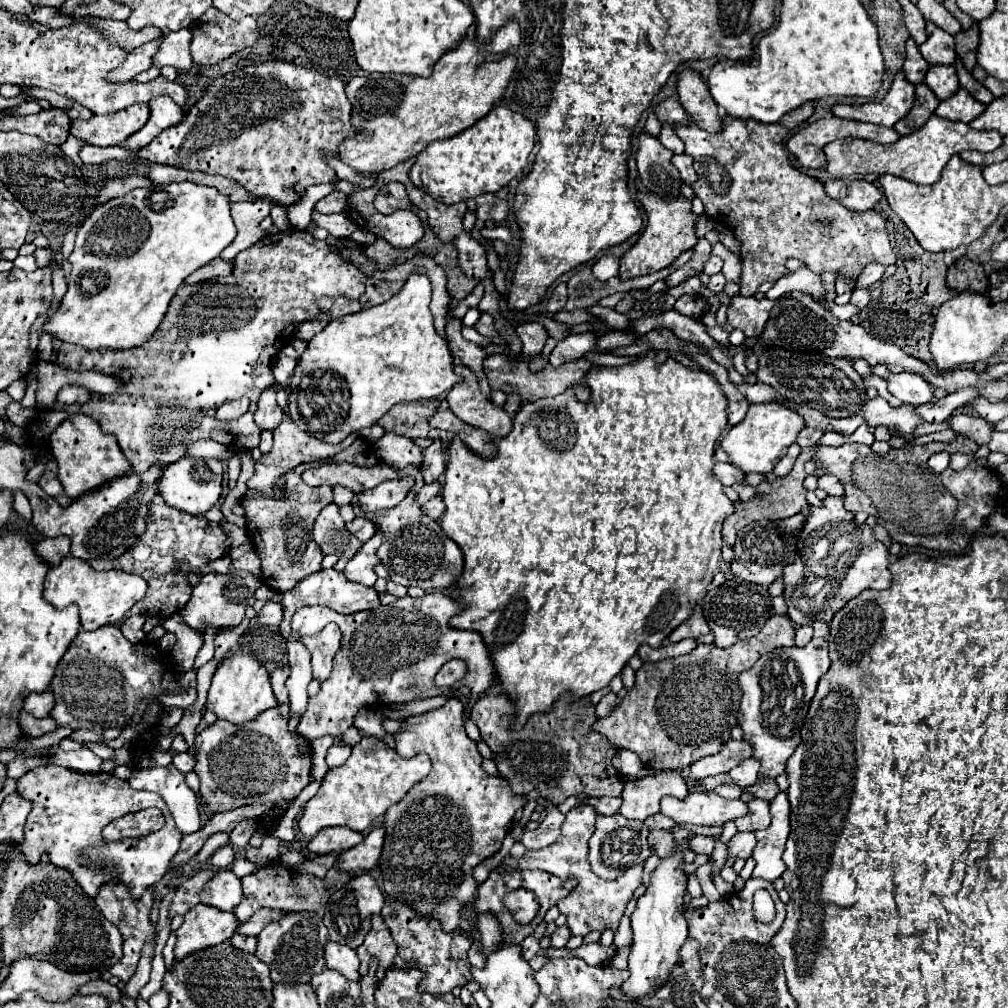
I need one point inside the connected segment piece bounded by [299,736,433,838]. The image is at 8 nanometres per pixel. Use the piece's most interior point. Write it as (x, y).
(375, 777)

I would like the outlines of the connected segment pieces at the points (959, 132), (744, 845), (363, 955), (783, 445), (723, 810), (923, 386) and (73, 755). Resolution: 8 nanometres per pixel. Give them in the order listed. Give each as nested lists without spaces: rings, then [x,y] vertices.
[[[933,114],[919,130],[901,136],[899,142],[893,144],[877,144],[863,138],[843,138],[827,144],[827,172],[835,178],[851,178],[861,174],[893,174],[917,184],[935,184],[941,178],[941,170],[953,154],[959,154],[961,150],[993,152],[1001,146],[1001,142],[1003,138],[995,130],[977,132],[969,124],[943,120]]]
[[[737,832],[727,846],[729,858],[743,858],[743,860],[749,858],[755,844],[757,844],[757,840],[755,840],[753,832]]]
[[[373,914],[371,920],[371,930],[365,936],[363,944],[357,948],[357,956],[361,960],[361,974],[367,974],[369,970],[369,960],[375,956],[379,960],[379,968],[377,968],[377,978],[381,980],[385,970],[393,964],[393,958],[397,956],[397,944],[389,932],[389,928],[385,926],[385,920],[381,918],[381,914]]]
[[[777,402],[751,404],[747,410],[747,416],[737,426],[731,426],[727,436],[721,440],[721,448],[727,452],[729,462],[741,468],[743,472],[769,474],[775,462],[783,456],[783,452],[795,442],[803,426],[805,426],[805,420],[797,412]]]
[[[695,790],[687,798],[677,800],[665,796],[661,800],[661,814],[673,818],[677,824],[699,826],[723,826],[727,820],[735,820],[747,814],[747,804],[741,800],[727,800],[715,792]]]
[[[889,374],[887,378],[887,390],[899,398],[901,402],[905,404],[913,404],[913,406],[919,406],[919,404],[927,404],[933,400],[933,392],[931,392],[931,386],[919,378],[917,374]]]
[[[81,748],[79,752],[59,750],[57,754],[51,754],[49,758],[51,758],[51,764],[65,766],[77,772],[89,772],[89,774],[101,772],[101,764],[103,764],[103,760],[97,754],[93,754],[89,748]]]

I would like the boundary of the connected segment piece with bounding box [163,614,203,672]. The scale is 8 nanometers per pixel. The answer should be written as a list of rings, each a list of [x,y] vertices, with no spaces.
[[[173,614],[171,618],[167,618],[163,622],[163,628],[177,636],[177,642],[171,650],[173,660],[177,662],[181,672],[191,670],[193,662],[195,662],[195,656],[203,646],[203,634],[199,630],[191,628],[191,626],[187,626],[185,620],[181,618],[181,614]]]

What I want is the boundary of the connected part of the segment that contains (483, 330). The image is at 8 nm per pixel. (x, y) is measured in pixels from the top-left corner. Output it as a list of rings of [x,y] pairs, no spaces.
[[[481,314],[479,322],[475,324],[475,330],[477,330],[479,334],[487,336],[487,338],[497,338],[497,336],[499,336],[499,332],[497,332],[495,326],[493,326],[493,316],[491,316],[491,314]]]

